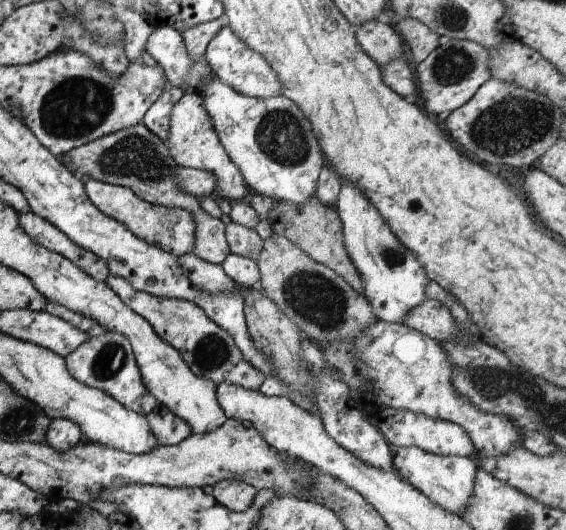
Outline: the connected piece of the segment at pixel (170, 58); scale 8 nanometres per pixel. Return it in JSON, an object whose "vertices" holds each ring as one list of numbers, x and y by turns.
{"vertices":[[172,26,154,27,146,42,146,50,157,61,157,64,163,67,170,84,182,88,184,92,189,92,189,90,199,91,204,78,212,74,209,63,204,59,204,56,199,62,191,64,191,58,187,54,183,38,178,30]]}

